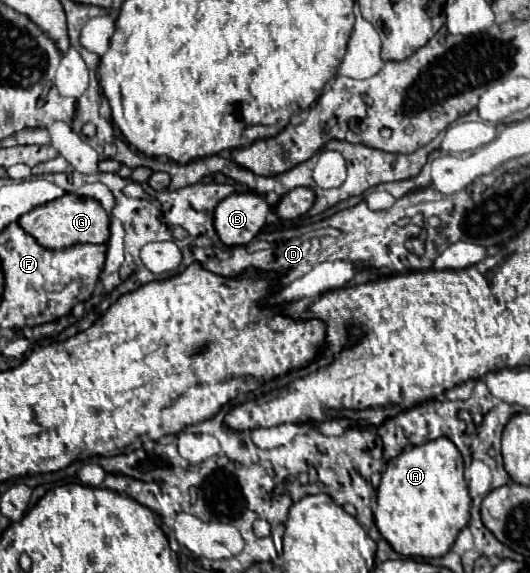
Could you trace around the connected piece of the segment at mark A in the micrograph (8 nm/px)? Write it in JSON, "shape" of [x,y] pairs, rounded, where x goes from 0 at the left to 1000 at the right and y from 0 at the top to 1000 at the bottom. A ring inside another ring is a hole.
{"shape":[[[845,763],[774,780],[736,801],[713,846],[706,909],[740,958],[762,972],[838,972],[860,934],[887,909],[887,864],[875,839],[875,805]]]}

